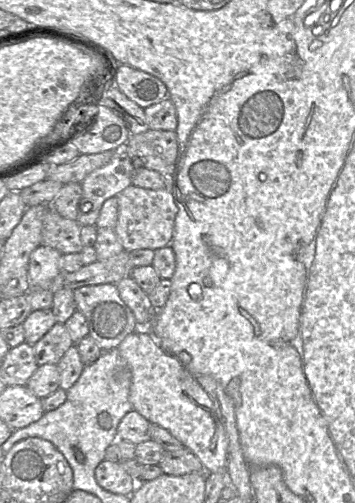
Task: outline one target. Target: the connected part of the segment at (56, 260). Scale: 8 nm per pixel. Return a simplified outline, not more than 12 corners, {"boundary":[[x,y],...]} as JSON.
{"boundary":[[47,245],[31,253],[31,288],[46,287],[62,271],[61,252]]}

